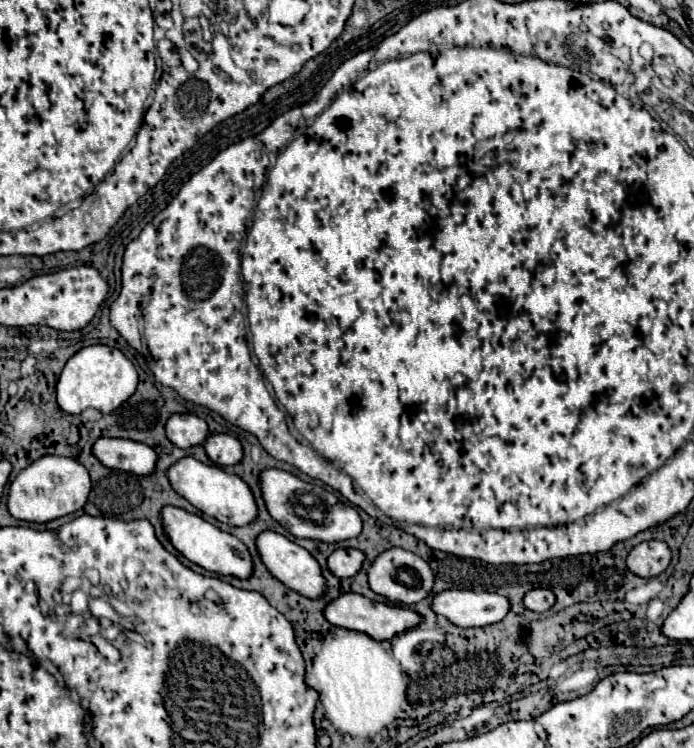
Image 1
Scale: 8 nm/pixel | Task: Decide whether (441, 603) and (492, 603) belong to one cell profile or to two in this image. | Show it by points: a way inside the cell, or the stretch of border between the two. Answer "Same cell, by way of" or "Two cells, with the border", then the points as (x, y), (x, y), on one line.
Same cell, by way of (465, 602)

